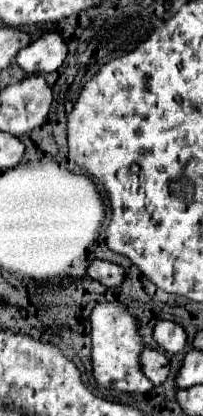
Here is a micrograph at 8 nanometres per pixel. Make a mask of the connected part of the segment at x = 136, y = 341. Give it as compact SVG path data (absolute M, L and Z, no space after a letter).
M111 301L111 303L99 303L91 313L91 363L93 363L93 375L97 385L123 391L123 393L147 393L153 389L153 383L145 379L139 367L139 353L143 349L143 343L137 335L137 321L131 317L131 313L125 309L125 305Z

